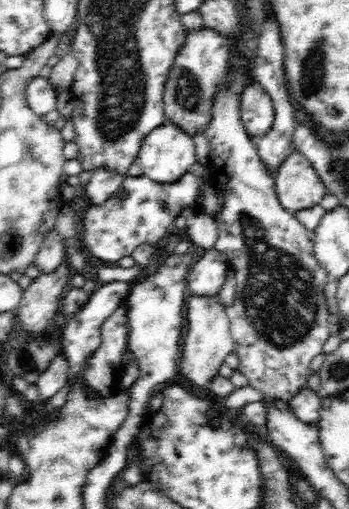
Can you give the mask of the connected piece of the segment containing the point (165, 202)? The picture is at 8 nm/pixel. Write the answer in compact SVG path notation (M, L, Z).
M185 173L175 182L155 182L145 175L126 175L117 192L113 192L105 202L89 202L83 218L83 230L79 234L79 246L83 254L91 254L93 262L102 266L117 266L123 256L145 242L156 244L167 234L167 228L181 215L181 208L189 206L197 209L197 198L204 181L193 173Z

